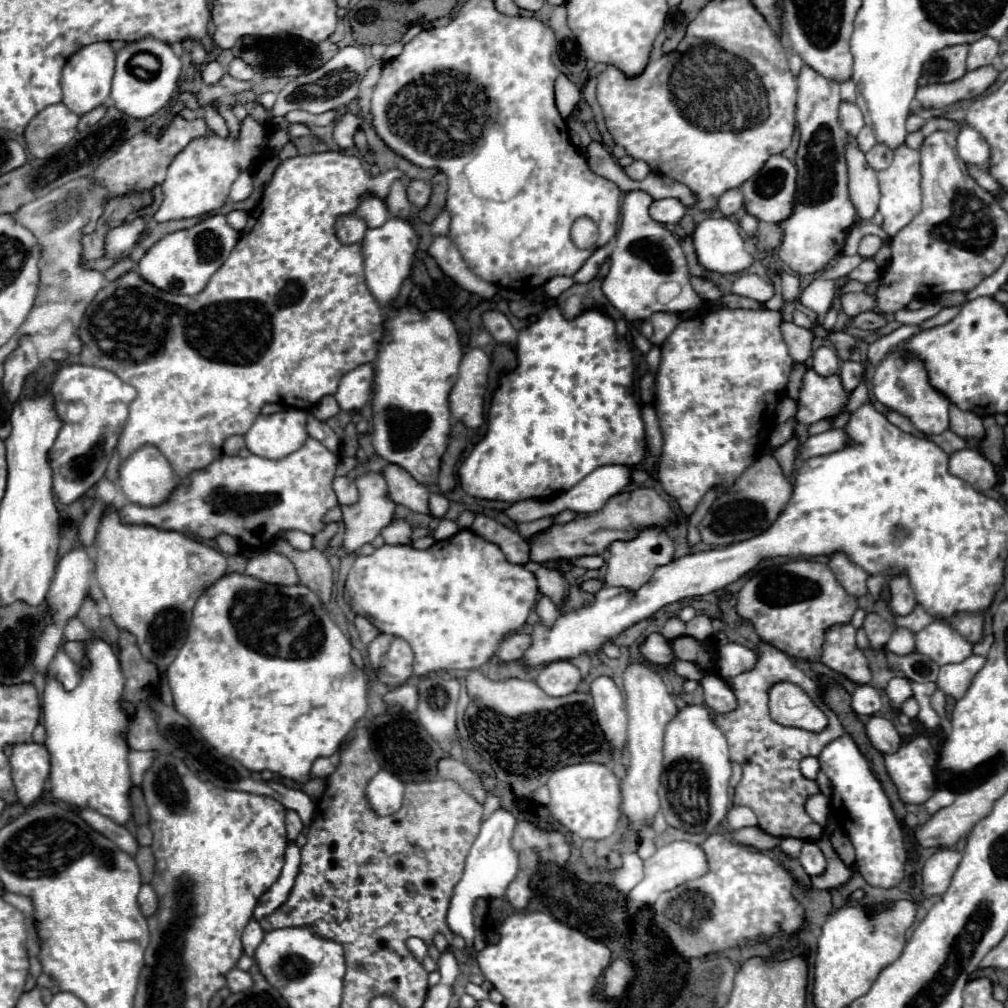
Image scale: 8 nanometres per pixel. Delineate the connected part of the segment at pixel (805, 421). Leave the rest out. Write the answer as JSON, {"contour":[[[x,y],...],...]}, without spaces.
{"contour":[[[808,369],[804,383],[800,387],[796,421],[802,425],[812,425],[824,417],[836,417],[844,411],[848,403],[848,393],[842,387],[840,375],[822,377]]]}

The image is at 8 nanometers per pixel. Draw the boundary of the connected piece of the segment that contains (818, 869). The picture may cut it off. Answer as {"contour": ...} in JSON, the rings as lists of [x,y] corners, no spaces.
{"contour":[[[806,841],[804,847],[802,847],[802,853],[800,853],[800,865],[804,867],[804,871],[810,875],[810,877],[816,877],[816,875],[822,875],[826,871],[826,857],[824,853],[820,851],[820,847],[812,841]]]}

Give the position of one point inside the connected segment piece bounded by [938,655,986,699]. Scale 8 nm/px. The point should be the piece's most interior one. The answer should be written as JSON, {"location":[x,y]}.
{"location":[954,679]}

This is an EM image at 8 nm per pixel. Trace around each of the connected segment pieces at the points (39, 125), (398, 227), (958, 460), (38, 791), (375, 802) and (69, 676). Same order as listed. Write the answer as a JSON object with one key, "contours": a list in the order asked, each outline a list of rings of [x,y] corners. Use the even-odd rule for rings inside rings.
{"contours":[[[[64,103],[42,109],[24,131],[28,151],[38,159],[52,157],[70,139],[74,139],[78,119],[80,117],[66,109]]],[[[388,219],[382,227],[366,231],[366,237],[362,241],[366,285],[382,307],[386,309],[390,307],[390,303],[398,297],[398,291],[404,285],[404,281],[410,277],[416,247],[418,247],[418,237],[410,227],[410,223],[404,219]]],[[[956,451],[950,457],[948,471],[978,489],[980,493],[996,485],[994,465],[980,451]]],[[[18,743],[10,755],[12,781],[22,805],[30,805],[42,795],[44,783],[50,775],[50,755],[44,745]]],[[[378,771],[368,783],[366,795],[378,815],[392,815],[402,807],[404,783],[388,771]]],[[[60,647],[58,653],[54,655],[54,661],[50,663],[50,669],[48,669],[46,677],[52,677],[52,679],[60,681],[66,691],[72,691],[80,683],[80,673],[82,673],[82,669]]]]}

